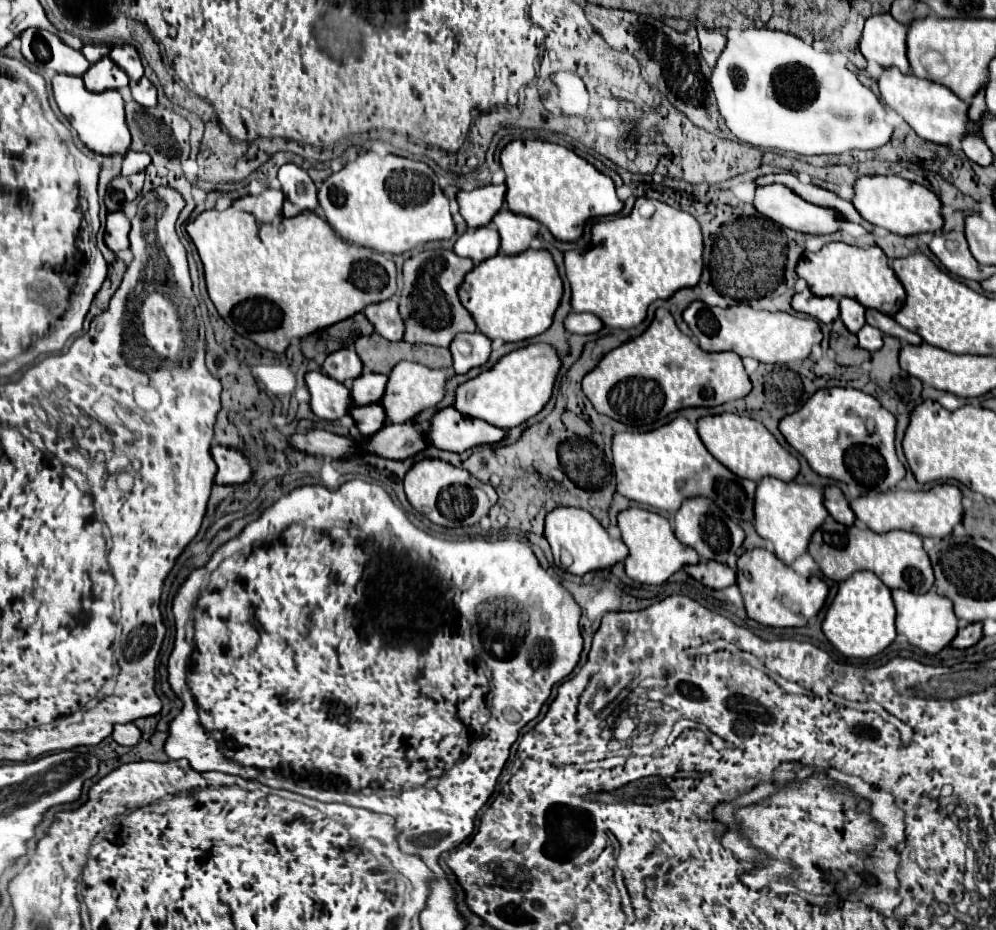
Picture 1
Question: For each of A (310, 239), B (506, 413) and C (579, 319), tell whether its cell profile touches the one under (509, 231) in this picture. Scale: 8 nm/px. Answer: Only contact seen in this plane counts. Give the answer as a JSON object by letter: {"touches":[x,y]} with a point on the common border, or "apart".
{"A":"apart","B":"apart","C":"apart"}

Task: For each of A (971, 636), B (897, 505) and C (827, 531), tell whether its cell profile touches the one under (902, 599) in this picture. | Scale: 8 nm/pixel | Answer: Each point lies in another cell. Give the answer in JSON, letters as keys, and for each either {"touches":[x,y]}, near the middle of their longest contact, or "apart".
{"A":{"touches":[954,636]},"B":"apart","C":{"touches":[911,590]}}

